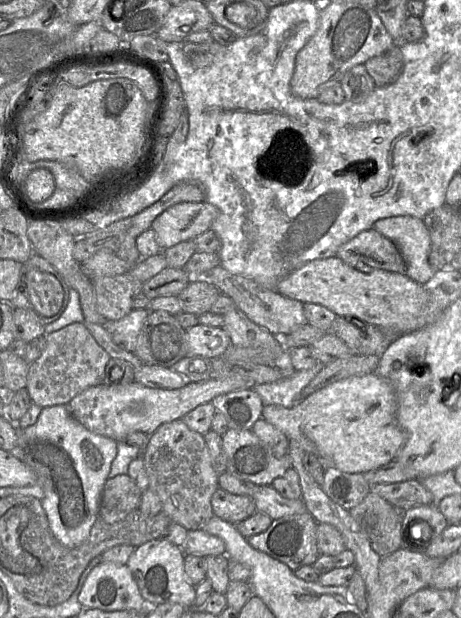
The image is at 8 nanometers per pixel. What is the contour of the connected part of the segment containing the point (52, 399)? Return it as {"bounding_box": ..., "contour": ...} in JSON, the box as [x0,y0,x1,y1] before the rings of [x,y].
{"bounding_box":[26,323,110,408],"contour":[[[72,323],[46,335],[43,352],[28,369],[26,388],[32,404],[42,408],[67,405],[79,393],[103,382],[105,367],[110,358],[84,323]]]}

